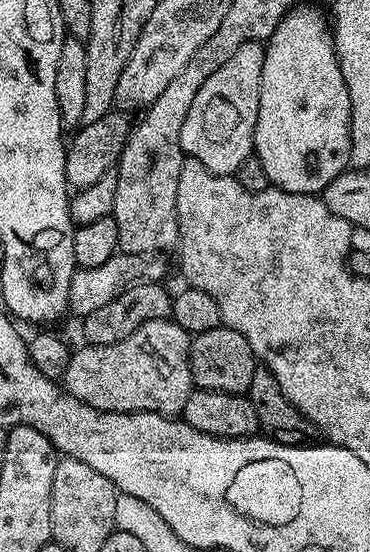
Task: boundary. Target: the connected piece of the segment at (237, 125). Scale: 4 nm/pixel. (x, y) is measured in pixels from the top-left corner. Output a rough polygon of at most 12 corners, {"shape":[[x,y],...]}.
{"shape":[[264,42],[201,83],[181,147],[209,171],[252,156]]}

